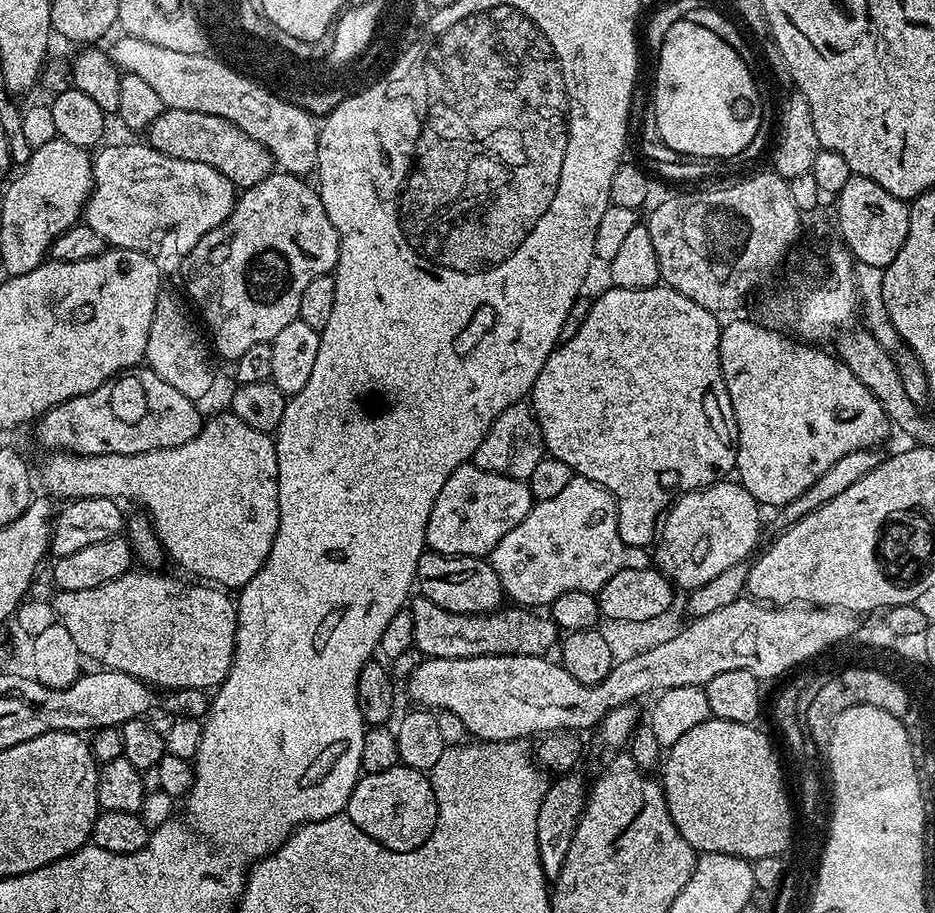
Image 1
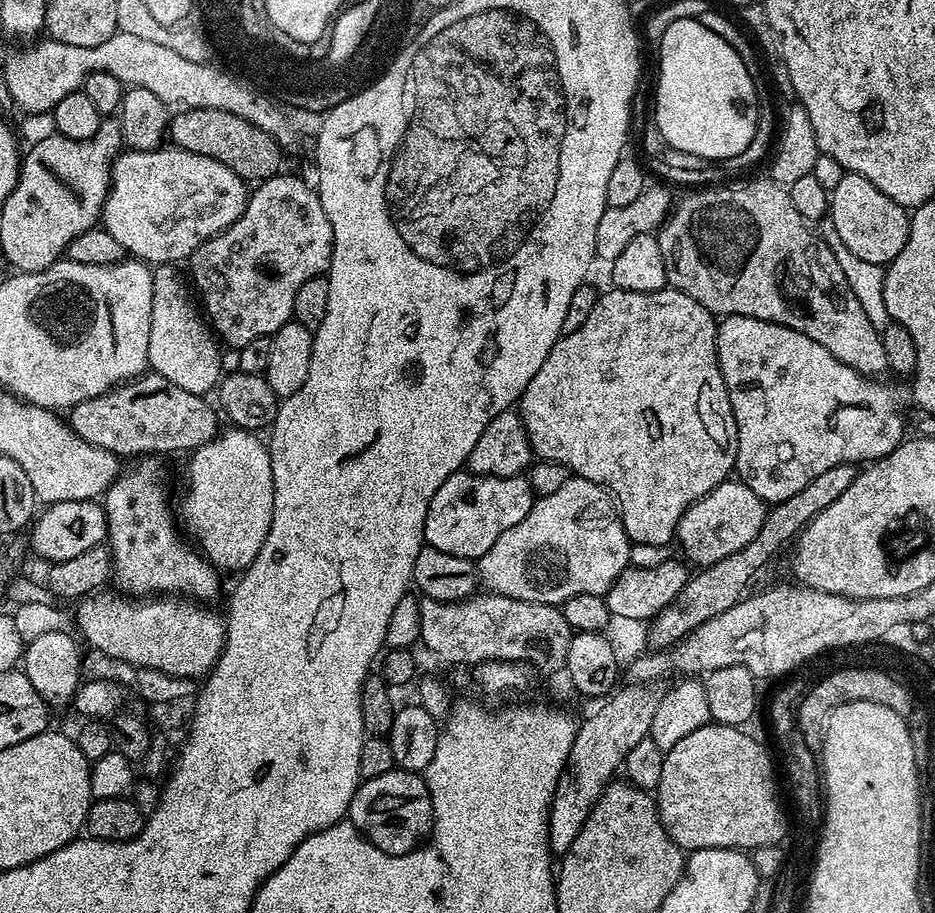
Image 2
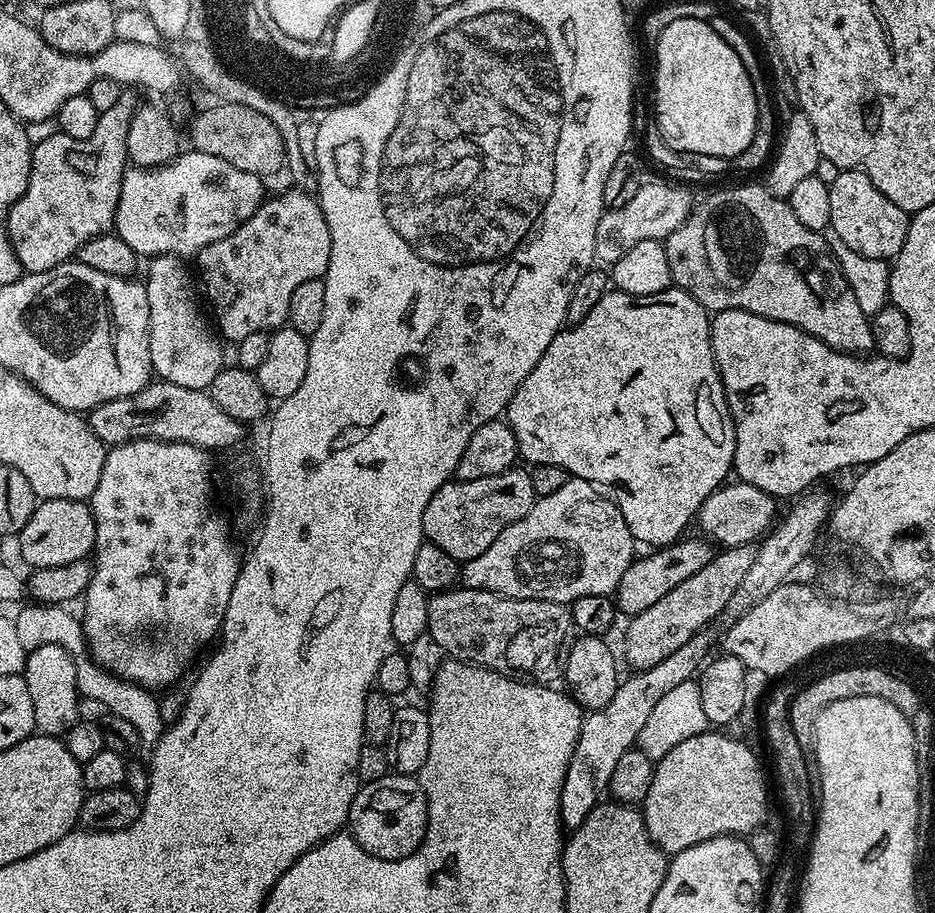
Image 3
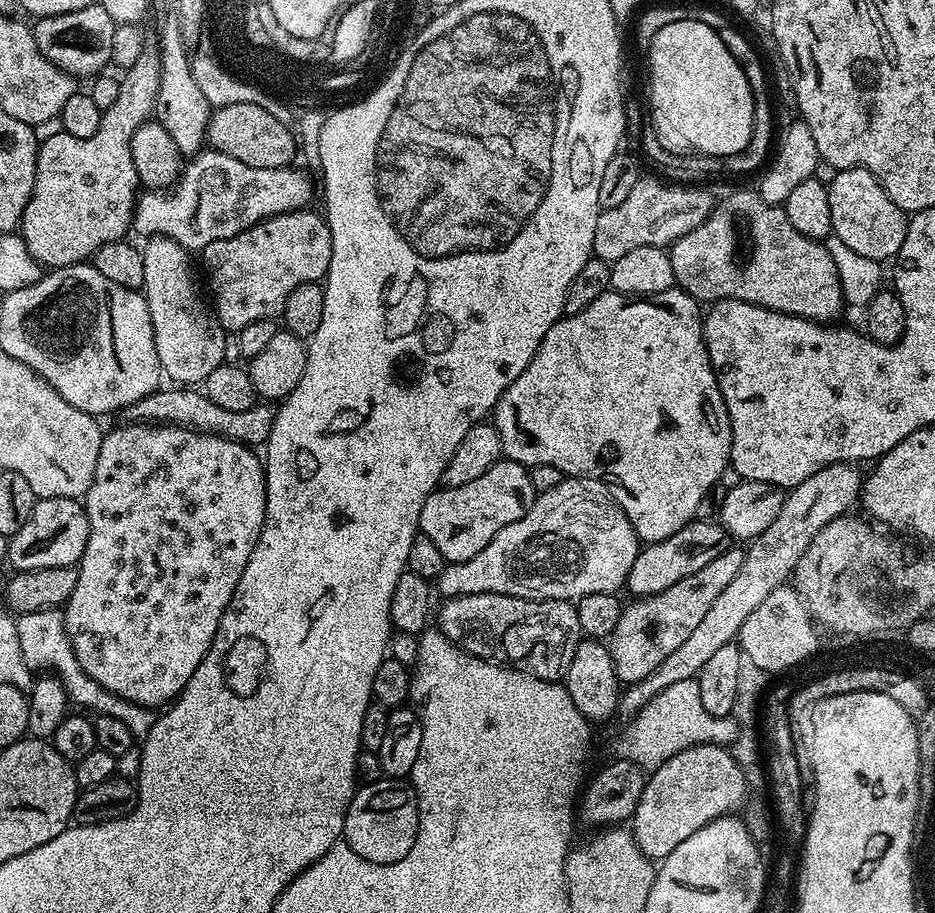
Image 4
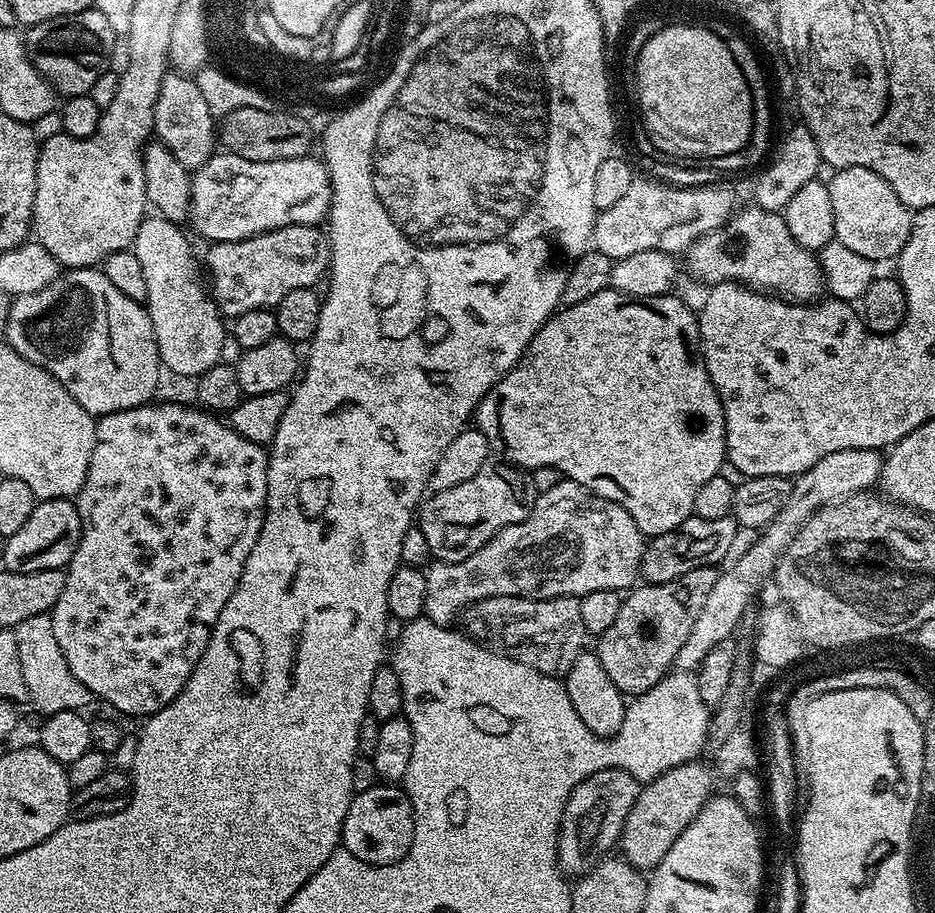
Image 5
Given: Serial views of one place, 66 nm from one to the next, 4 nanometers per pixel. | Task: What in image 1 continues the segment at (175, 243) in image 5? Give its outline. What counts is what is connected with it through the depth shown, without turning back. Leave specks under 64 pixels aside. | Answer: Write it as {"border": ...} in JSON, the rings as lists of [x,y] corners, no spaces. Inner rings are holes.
{"border":[[[168,290],[161,291],[160,297],[156,299],[156,309],[154,318],[150,322],[150,334],[146,342],[144,360],[147,367],[156,372],[158,378],[170,382],[170,386],[174,386],[178,394],[186,394],[186,398],[200,402],[203,401],[203,396],[211,390],[216,376],[212,373],[212,360],[208,357],[209,345],[197,321],[195,319],[192,321],[188,317],[188,312],[184,309],[185,301],[181,300],[176,296],[171,296]]]}

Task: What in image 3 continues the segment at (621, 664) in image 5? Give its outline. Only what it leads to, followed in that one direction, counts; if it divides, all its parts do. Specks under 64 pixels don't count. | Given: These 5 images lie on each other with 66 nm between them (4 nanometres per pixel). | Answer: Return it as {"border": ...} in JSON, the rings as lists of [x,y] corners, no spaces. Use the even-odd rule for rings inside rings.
{"border":[[[739,544],[733,548],[721,547],[713,555],[712,560],[706,562],[706,566],[702,566],[702,570],[698,570],[698,574],[693,574],[691,578],[686,578],[686,582],[674,586],[674,590],[670,590],[670,594],[662,594],[662,598],[658,598],[658,602],[654,602],[654,606],[642,610],[642,614],[631,617],[627,621],[628,633],[624,636],[624,656],[633,664],[631,667],[643,670],[650,666],[658,666],[658,662],[662,662],[662,658],[670,658],[670,654],[674,654],[674,650],[678,650],[678,646],[686,646],[686,642],[690,642],[690,638],[701,635],[707,629],[704,627],[719,612],[723,613],[727,609],[730,598],[734,596],[734,590],[738,590],[738,586],[742,586],[742,578],[746,578],[755,557],[756,548],[752,544]]]}

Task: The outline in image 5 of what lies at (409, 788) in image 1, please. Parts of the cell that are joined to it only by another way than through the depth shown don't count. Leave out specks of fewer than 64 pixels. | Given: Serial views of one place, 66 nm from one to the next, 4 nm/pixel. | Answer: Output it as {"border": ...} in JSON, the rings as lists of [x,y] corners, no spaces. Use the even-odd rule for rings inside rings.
{"border":[[[380,782],[365,792],[355,793],[342,826],[343,851],[367,864],[396,864],[407,856],[416,836],[414,800],[392,782]]]}

